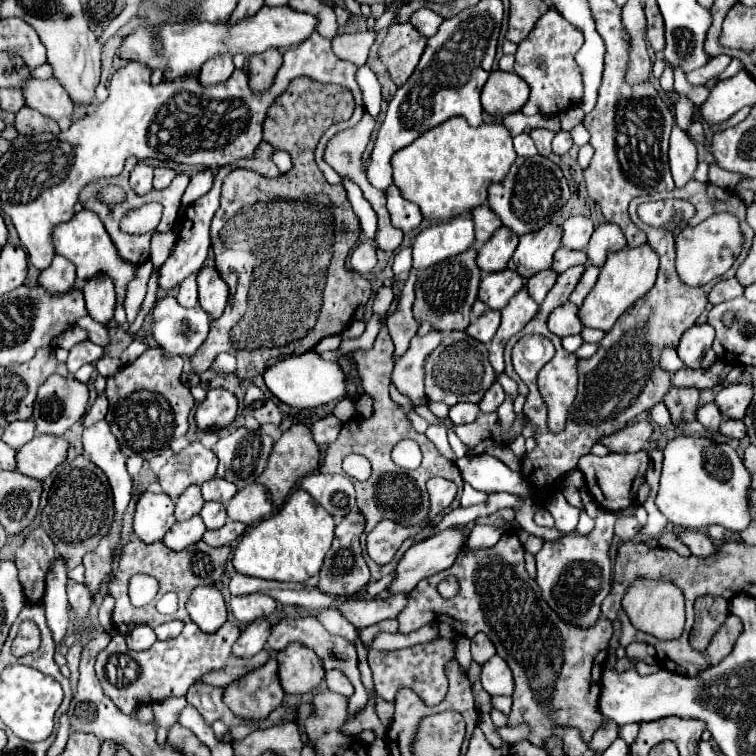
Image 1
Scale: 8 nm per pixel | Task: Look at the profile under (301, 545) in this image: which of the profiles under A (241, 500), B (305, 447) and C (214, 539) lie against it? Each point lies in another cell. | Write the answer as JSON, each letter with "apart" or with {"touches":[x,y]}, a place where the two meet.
{"A":{"touches":[261,520]},"B":{"touches":[284,501]},"C":{"touches":[240,537]}}

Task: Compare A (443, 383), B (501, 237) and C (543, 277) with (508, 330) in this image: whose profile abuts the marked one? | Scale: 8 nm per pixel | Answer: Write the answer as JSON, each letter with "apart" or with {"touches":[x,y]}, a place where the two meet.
{"A":{"touches":[489,361]},"B":"apart","C":{"touches":[531,295]}}

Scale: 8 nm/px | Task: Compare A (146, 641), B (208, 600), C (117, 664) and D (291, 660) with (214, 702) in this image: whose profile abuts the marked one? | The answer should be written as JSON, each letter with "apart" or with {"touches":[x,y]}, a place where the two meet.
{"A":"apart","B":"apart","C":{"touches":[190,687]},"D":"apart"}

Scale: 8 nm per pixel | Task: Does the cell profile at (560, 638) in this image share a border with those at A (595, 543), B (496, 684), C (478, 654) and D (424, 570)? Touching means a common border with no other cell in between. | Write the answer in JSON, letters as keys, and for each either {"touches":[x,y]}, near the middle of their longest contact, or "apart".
{"A":{"touches":[558,613]},"B":{"touches":[510,670]},"C":{"touches":[489,639]},"D":{"touches":[437,572]}}

